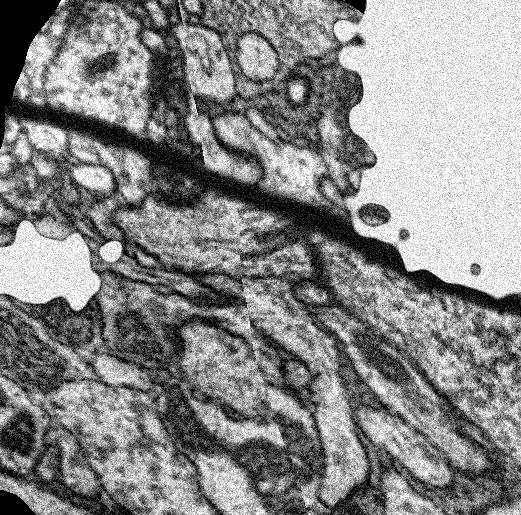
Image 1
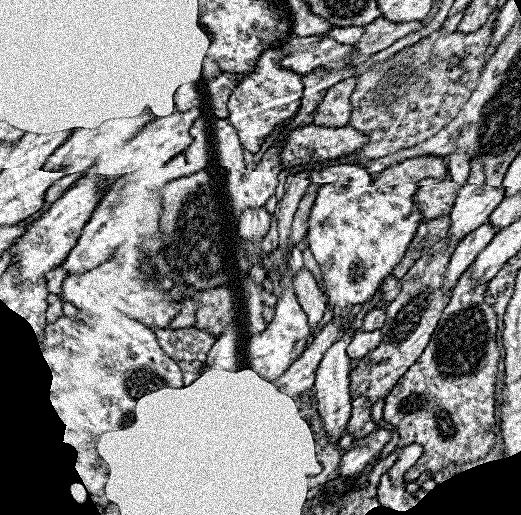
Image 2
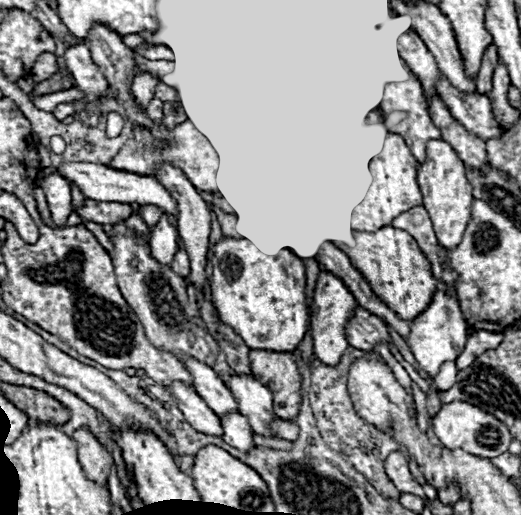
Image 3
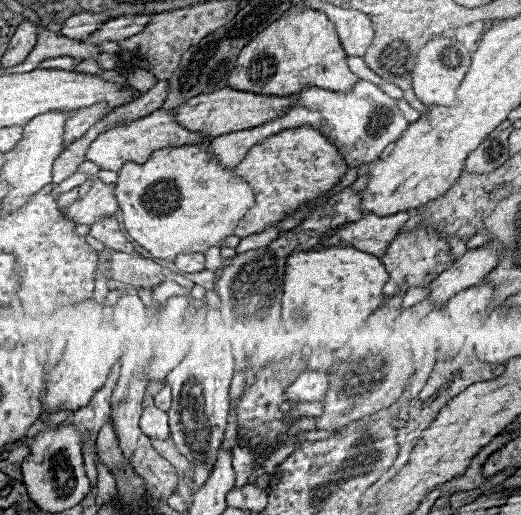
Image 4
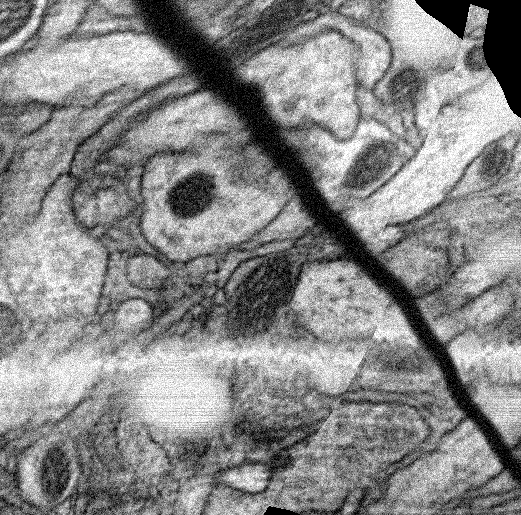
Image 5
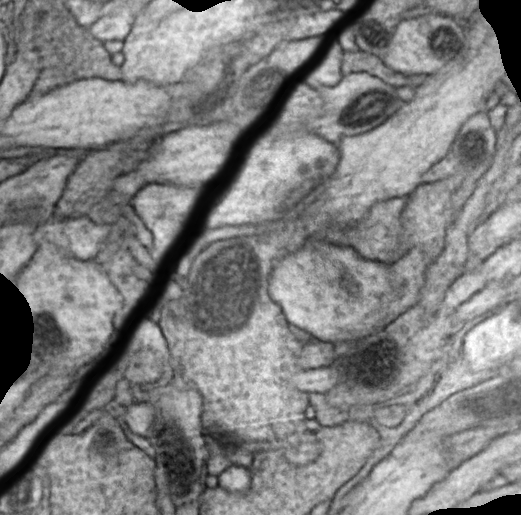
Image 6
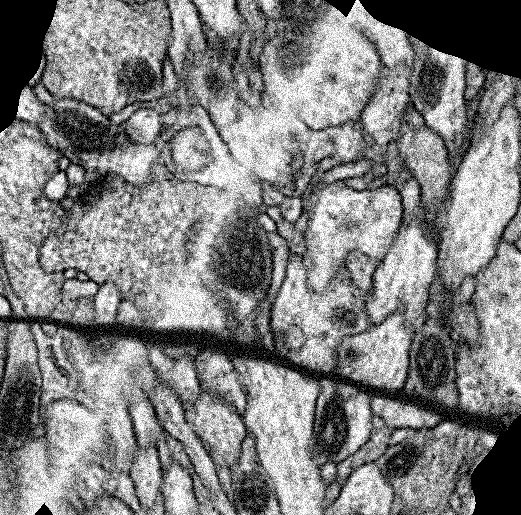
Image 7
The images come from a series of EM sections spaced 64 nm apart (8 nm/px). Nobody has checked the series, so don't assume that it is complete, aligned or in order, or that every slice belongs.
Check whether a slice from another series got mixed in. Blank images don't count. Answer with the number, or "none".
1

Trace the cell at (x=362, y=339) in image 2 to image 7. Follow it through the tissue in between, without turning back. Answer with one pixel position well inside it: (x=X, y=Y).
(x=104, y=304)

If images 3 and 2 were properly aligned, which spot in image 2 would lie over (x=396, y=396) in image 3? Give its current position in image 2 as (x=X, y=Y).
(x=397, y=64)

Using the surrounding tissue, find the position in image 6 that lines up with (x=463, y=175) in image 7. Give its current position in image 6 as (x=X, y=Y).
(x=89, y=141)

